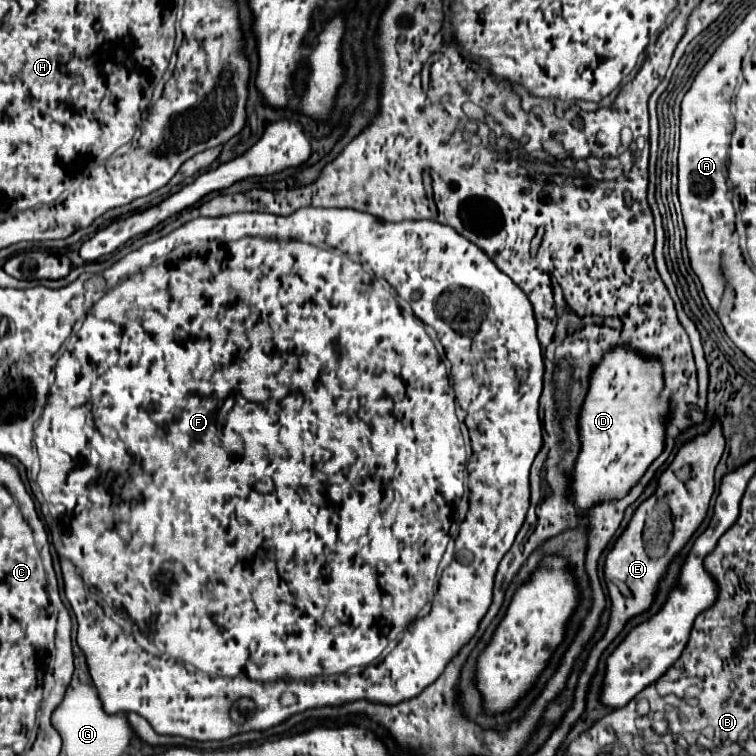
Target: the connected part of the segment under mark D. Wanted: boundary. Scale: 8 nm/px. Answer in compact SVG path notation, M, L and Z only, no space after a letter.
M625 346L605 354L591 374L591 388L579 422L581 452L571 480L579 508L591 508L591 504L611 496L623 496L643 476L647 466L663 452L667 412L669 396L663 390L657 360L643 360Z

